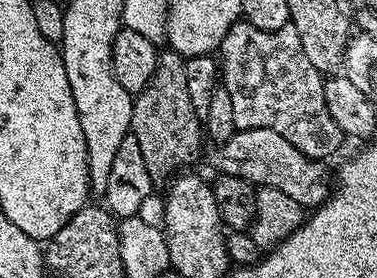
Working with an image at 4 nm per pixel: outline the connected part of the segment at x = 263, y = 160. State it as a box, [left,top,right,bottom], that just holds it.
[213,129,332,209]

